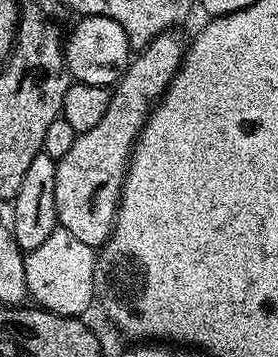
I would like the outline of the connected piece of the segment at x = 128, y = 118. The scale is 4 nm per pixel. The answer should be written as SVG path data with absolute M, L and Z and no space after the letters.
M175 31L163 32L146 47L139 49L128 61L128 68L122 78L112 88L110 107L106 114L90 130L81 132L74 138L67 154L56 161L54 174L54 206L56 223L74 234L81 242L99 250L110 238L116 225L116 211L120 205L120 195L124 189L124 179L128 173L128 163L136 137L148 113L157 100L163 96L172 81L172 75L180 68L186 51L185 41L176 37Z

